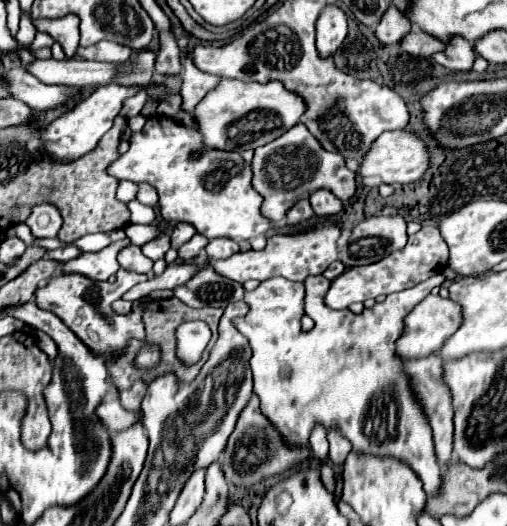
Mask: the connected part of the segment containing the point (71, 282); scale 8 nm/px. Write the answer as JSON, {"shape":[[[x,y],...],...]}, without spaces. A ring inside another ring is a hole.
{"shape":[[[127,244],[125,250],[117,254],[117,260],[119,260],[119,266],[125,270],[117,272],[117,280],[113,284],[111,282],[95,284],[85,276],[53,276],[51,282],[45,288],[39,288],[33,298],[33,300],[39,300],[41,308],[51,308],[51,312],[55,312],[91,352],[103,356],[107,362],[119,358],[125,352],[129,340],[133,338],[141,340],[145,336],[143,312],[147,308],[147,302],[139,300],[139,302],[133,302],[133,308],[129,314],[115,314],[111,308],[111,302],[117,300],[117,294],[125,294],[135,284],[147,280],[145,274],[149,274],[153,268],[153,260],[149,260],[141,252],[141,248],[135,244]]]}

